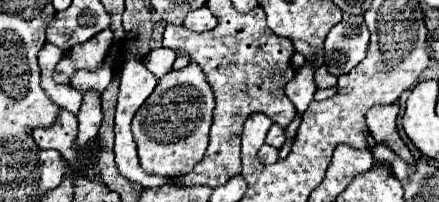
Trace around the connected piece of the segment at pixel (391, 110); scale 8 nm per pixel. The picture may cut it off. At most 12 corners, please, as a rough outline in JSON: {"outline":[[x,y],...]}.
{"outline":[[375,105],[367,127],[377,143],[387,145],[407,165],[415,157],[397,133],[399,105]]}

